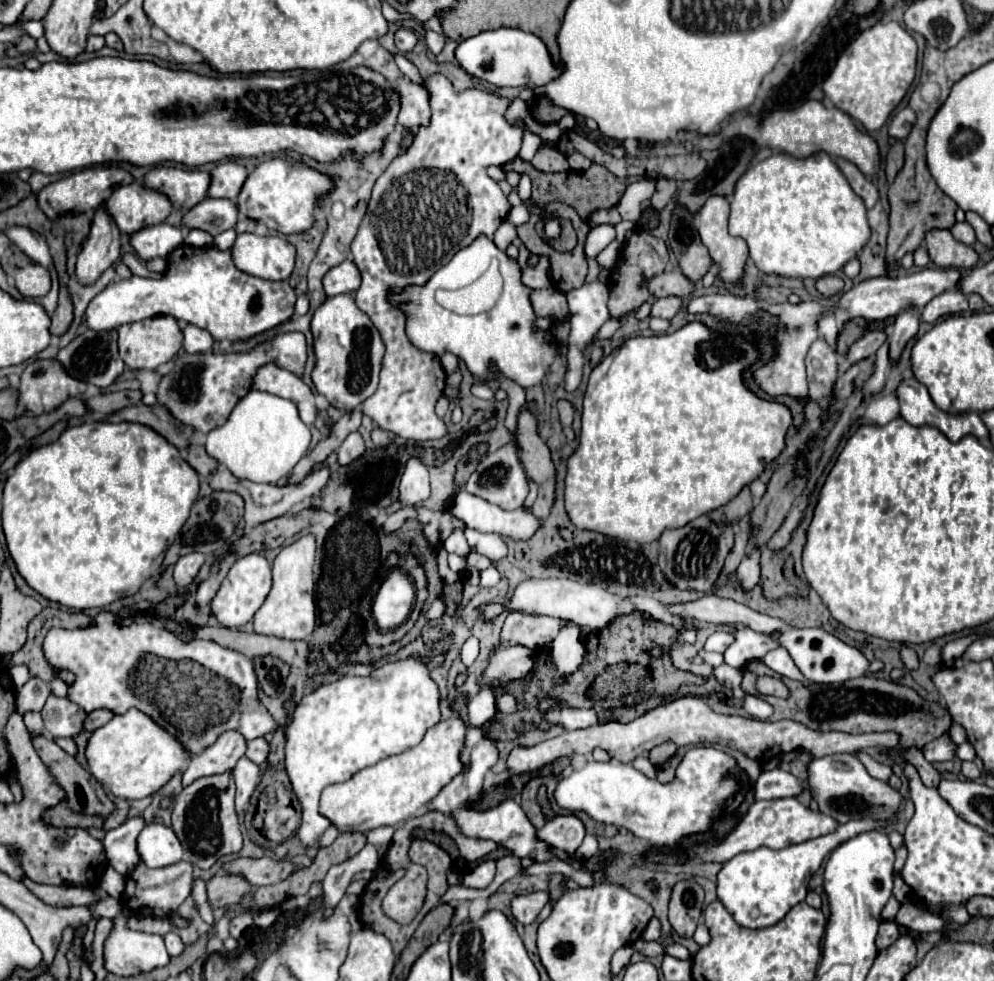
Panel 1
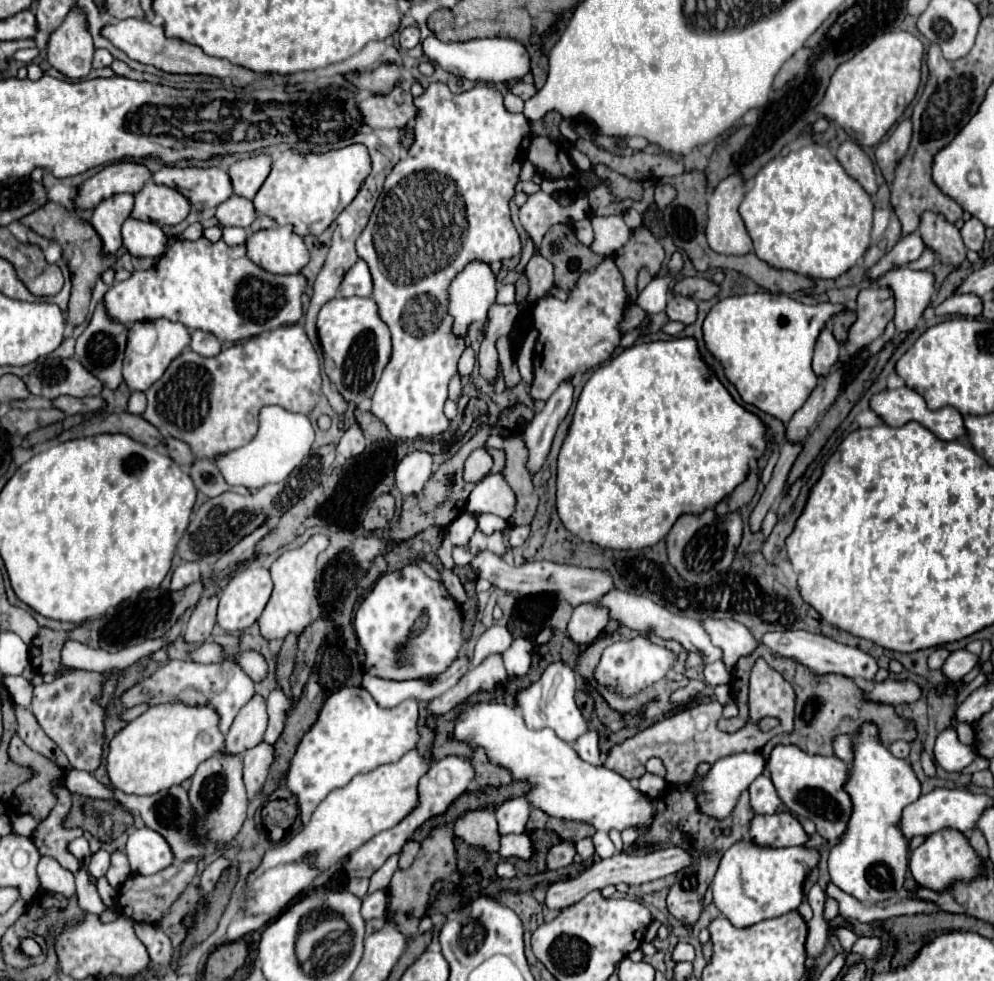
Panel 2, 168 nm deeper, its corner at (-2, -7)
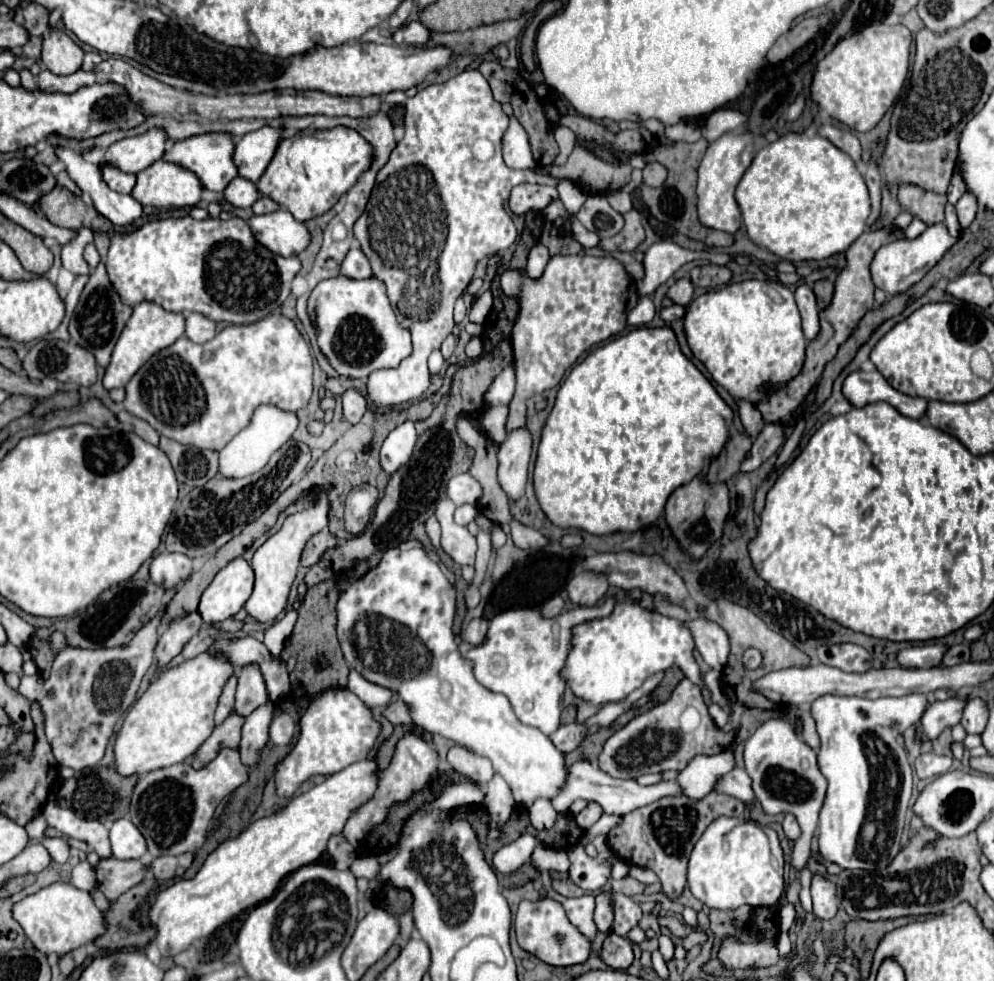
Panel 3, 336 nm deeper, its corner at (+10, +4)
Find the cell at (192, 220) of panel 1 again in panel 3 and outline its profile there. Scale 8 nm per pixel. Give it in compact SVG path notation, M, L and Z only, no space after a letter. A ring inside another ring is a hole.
M305 129L293 137L285 137L279 141L271 163L257 181L257 187L243 177L235 177L225 187L223 197L231 207L245 209L251 207L261 193L265 197L271 197L275 203L285 207L297 221L303 223L329 211L369 167L371 157L371 145L353 129Z

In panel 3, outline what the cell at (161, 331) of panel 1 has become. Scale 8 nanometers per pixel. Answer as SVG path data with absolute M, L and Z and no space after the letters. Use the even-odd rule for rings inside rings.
M143 301L139 305L133 307L133 313L131 313L131 319L127 321L115 349L113 349L113 357L111 357L111 363L105 371L105 377L103 377L103 385L105 389L113 389L113 387L125 387L129 383L129 379L161 349L173 345L185 331L185 319L181 313L171 313L171 311L165 311L161 305L155 305L155 303L149 303L149 301Z

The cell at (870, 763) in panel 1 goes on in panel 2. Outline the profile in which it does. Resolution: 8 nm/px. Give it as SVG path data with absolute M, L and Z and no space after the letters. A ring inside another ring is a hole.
M837 734L833 738L833 752L839 760L849 764L849 758L853 758L853 750L849 750L849 736L847 734Z

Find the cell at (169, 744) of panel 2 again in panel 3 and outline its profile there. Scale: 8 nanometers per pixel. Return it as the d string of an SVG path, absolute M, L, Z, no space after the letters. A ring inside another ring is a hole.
M201 653L179 667L161 673L131 705L115 735L115 771L123 777L143 775L189 759L215 729L213 713L223 685L235 669L209 653Z

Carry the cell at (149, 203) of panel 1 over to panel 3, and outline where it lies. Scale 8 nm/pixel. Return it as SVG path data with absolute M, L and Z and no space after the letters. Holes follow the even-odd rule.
M157 161L137 173L131 195L149 207L195 207L201 199L201 183L191 171Z

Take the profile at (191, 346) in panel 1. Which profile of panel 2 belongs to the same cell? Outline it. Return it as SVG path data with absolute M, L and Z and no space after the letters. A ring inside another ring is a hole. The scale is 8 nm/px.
M193 330L191 332L191 350L201 356L217 356L221 352L221 342L209 332Z

